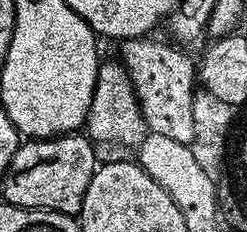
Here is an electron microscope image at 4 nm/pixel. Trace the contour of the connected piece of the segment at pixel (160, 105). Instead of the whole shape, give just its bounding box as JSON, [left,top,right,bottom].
[120,34,198,144]

